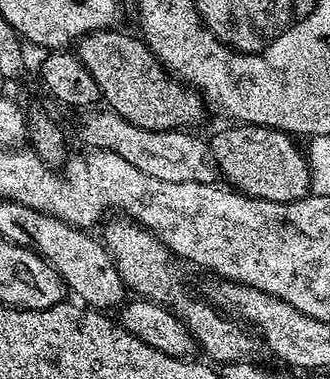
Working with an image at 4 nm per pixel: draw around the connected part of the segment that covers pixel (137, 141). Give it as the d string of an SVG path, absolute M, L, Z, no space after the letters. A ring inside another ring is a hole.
M102 110L86 113L87 121L79 128L79 136L91 150L116 152L129 166L137 166L149 174L149 178L161 178L161 182L201 182L213 184L217 180L215 161L211 159L211 149L206 139L202 140L191 130L176 130L174 132L150 132L144 128L133 126L116 112Z

